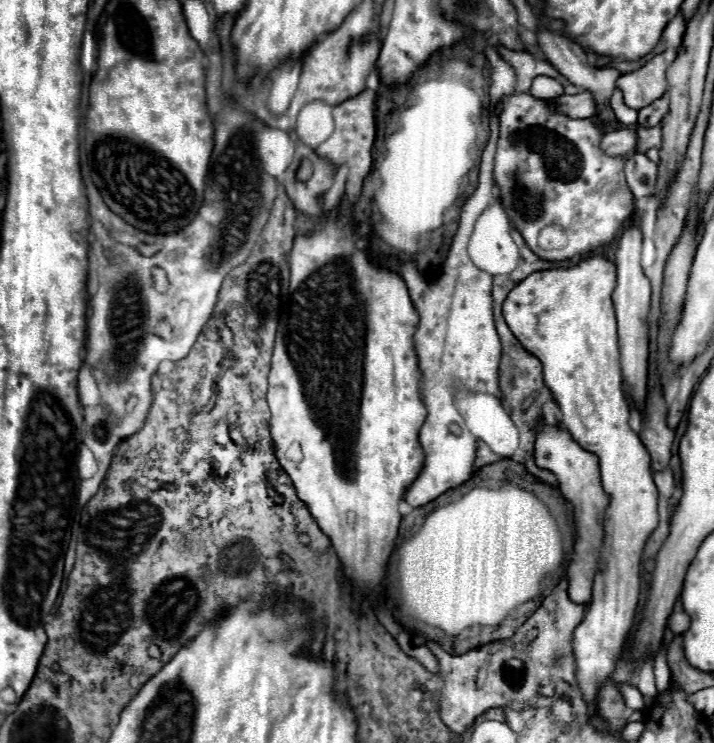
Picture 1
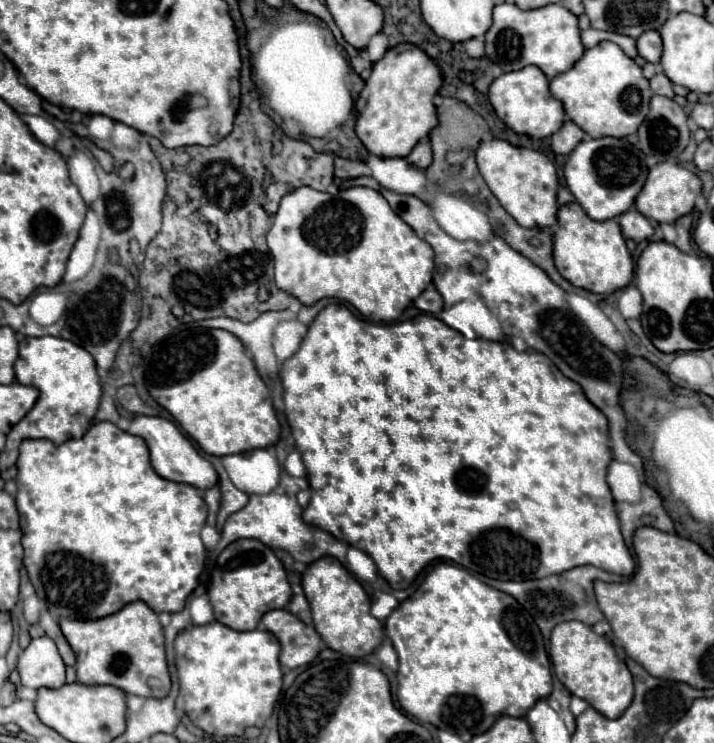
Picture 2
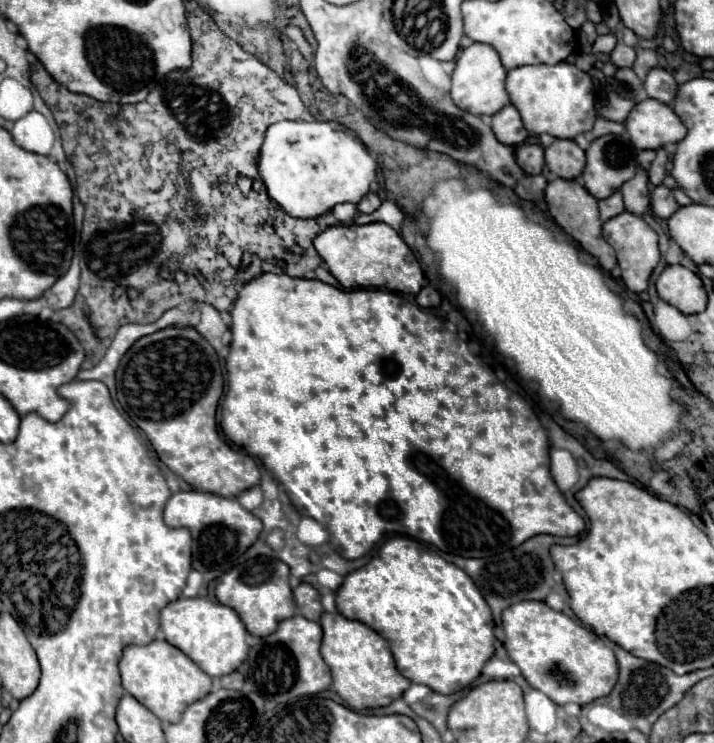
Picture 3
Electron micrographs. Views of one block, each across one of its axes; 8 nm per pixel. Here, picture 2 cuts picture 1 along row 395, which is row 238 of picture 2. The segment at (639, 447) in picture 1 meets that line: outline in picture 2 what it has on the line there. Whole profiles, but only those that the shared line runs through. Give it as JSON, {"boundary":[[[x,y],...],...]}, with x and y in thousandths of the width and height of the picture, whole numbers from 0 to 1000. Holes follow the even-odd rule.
{"boundary":[[[810,272],[784,277],[773,342],[782,366],[798,382],[832,396],[854,396],[866,388],[880,385],[888,374],[888,353],[866,301],[860,296],[826,296]]]}

